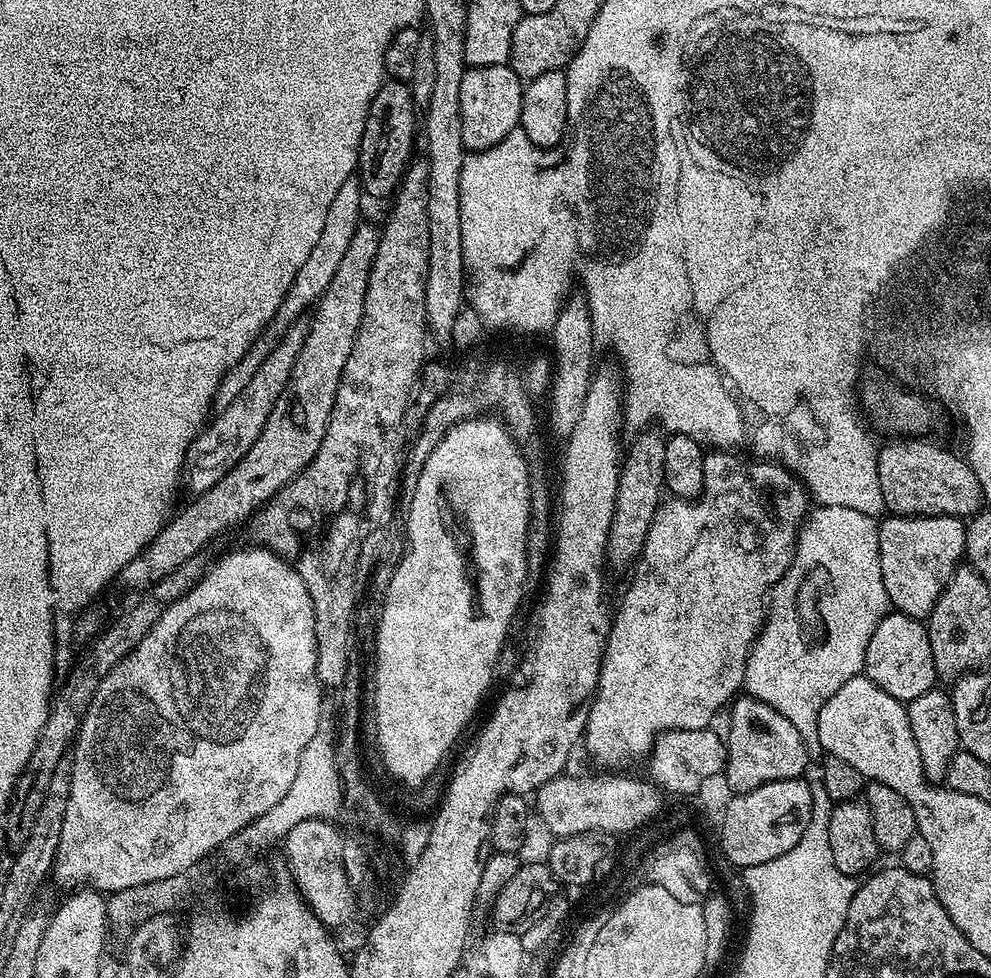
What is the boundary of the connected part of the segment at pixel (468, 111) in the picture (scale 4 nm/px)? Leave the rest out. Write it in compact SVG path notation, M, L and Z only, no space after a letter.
M508 64L469 67L462 78L462 142L465 149L480 152L517 131L522 114L524 84Z

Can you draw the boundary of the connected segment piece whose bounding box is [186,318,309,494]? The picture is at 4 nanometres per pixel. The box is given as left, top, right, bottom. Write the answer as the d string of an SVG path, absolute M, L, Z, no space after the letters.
M299 318L294 321L268 358L263 359L262 366L255 371L253 378L247 383L234 402L218 412L217 420L209 423L203 430L197 431L195 440L188 446L188 463L186 465L186 488L192 494L210 490L246 455L250 446L258 442L274 406L292 377L298 354L308 337L309 321Z

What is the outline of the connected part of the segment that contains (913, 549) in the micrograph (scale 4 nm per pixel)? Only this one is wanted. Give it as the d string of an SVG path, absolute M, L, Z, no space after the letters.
M898 516L887 517L880 529L880 561L882 578L888 591L891 607L906 616L926 618L934 610L948 580L956 572L964 556L965 521L959 516Z

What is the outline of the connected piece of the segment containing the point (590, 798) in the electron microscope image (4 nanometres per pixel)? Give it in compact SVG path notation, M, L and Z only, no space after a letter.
M561 774L541 784L534 792L534 808L540 811L544 824L553 832L553 837L583 837L584 832L594 828L606 830L616 820L624 820L628 816L628 804L632 804L632 796L624 792L624 784L628 784L631 775L617 776L568 776Z

